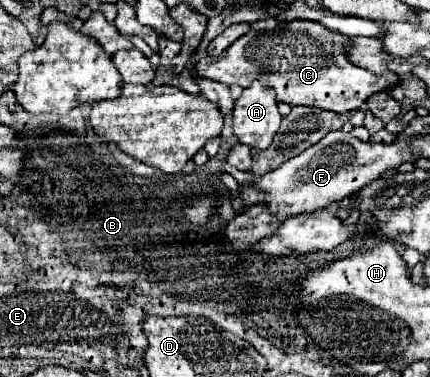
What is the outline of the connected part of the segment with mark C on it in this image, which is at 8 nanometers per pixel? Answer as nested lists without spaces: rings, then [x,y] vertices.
[[[295,21],[295,25],[289,27],[287,33],[277,33],[249,31],[247,35],[239,37],[235,45],[229,45],[217,61],[209,55],[197,61],[197,77],[239,87],[247,87],[251,85],[251,81],[259,79],[263,85],[275,89],[277,101],[283,101],[287,105],[315,105],[319,109],[335,113],[361,109],[363,101],[371,93],[385,91],[399,83],[399,75],[393,71],[375,75],[367,69],[349,63],[345,59],[345,49],[349,45],[347,37],[333,33],[331,29],[315,21]]]

